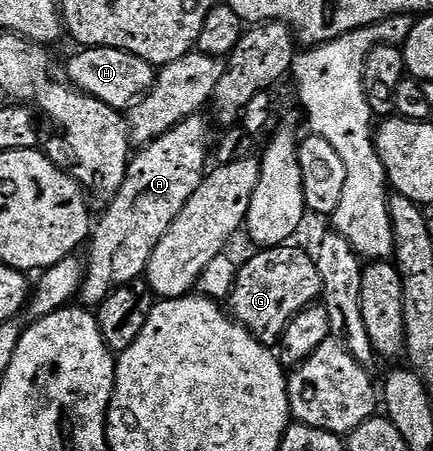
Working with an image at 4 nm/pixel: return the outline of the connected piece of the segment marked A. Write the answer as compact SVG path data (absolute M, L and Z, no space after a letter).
M196 114L185 118L173 126L161 138L144 145L131 157L131 163L127 165L127 177L125 182L110 197L107 209L103 212L103 217L98 217L93 231L86 245L85 253L85 279L81 289L81 300L84 305L98 306L105 298L109 298L111 292L118 288L126 288L134 285L147 271L147 263L161 238L169 230L169 226L185 210L185 202L193 198L193 190L201 186L203 177L208 171L207 164L207 143L211 140L211 132L207 129L207 120L203 114Z

